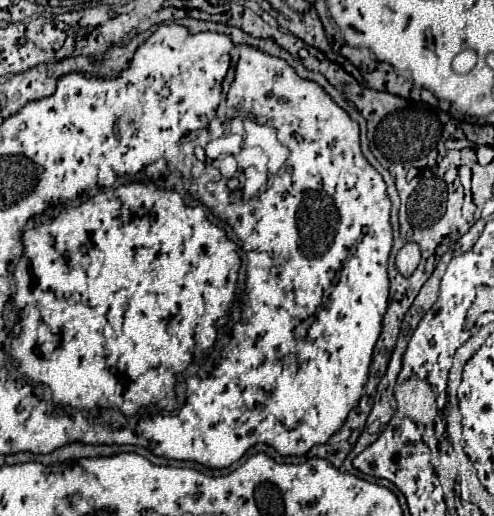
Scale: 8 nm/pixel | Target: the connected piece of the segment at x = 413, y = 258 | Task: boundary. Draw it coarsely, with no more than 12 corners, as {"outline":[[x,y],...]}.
{"outline":[[410,241],[396,255],[396,269],[404,277],[416,271],[420,247]]}

